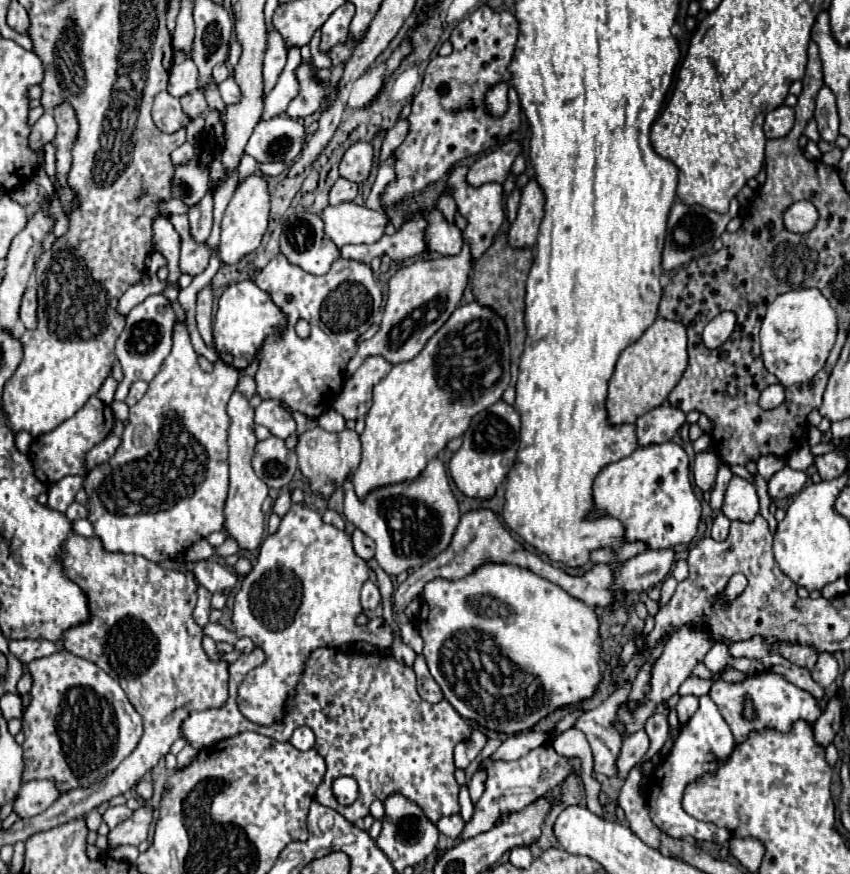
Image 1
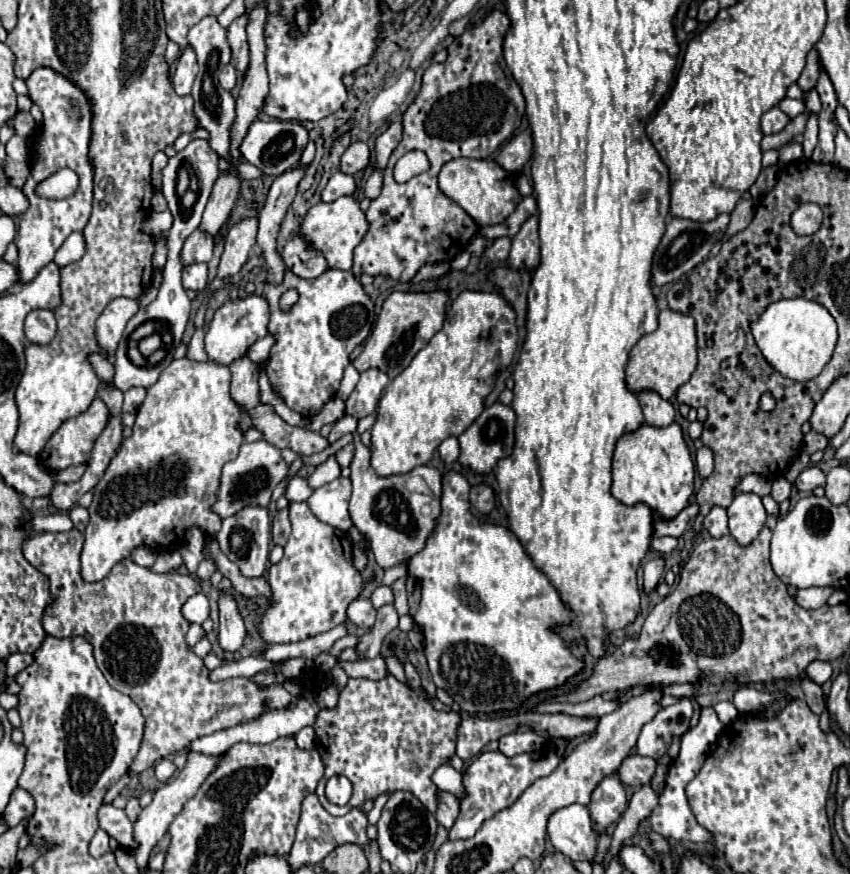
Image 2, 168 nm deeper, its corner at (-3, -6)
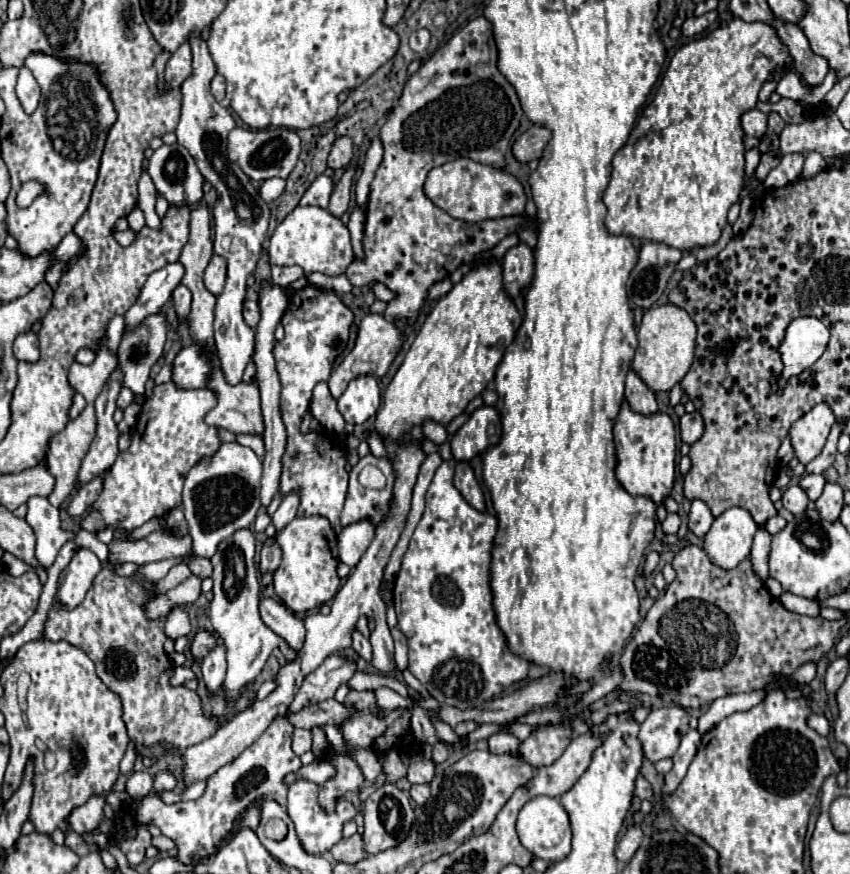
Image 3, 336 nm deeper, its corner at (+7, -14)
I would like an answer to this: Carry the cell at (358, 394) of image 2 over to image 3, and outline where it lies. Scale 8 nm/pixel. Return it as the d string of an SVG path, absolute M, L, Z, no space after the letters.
M360 375L338 399L338 411L346 423L360 425L370 419L380 407L380 387L376 377Z

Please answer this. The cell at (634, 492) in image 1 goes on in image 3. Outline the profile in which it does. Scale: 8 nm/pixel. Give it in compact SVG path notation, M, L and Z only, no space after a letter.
M622 403L620 415L614 425L616 445L616 479L630 495L650 497L654 503L662 503L674 487L676 479L676 433L674 423L666 413L638 415L630 411L628 403Z

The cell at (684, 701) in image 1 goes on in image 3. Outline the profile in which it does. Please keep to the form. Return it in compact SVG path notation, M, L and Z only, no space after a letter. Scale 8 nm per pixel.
M680 705L652 709L646 721L640 725L638 733L644 757L650 763L672 757L678 749L682 735L686 735L686 731L690 729L696 729L696 725L698 719Z

